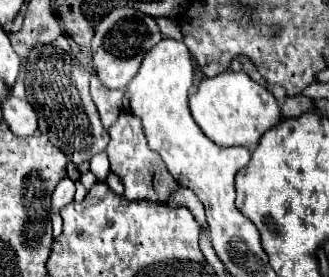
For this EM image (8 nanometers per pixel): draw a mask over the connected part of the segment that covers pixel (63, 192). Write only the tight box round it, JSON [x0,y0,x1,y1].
[51,176,75,238]

